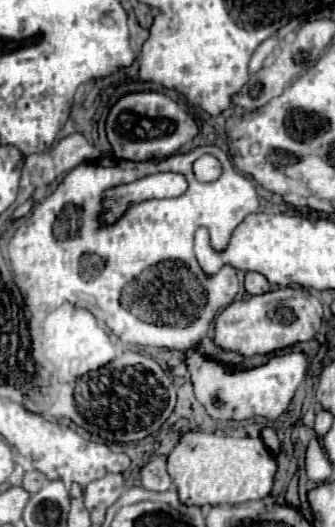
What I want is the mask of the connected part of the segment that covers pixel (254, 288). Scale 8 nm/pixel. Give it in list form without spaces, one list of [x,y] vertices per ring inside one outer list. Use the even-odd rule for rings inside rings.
[[[248,272],[244,286],[246,286],[248,294],[264,294],[264,292],[270,290],[268,280],[262,274],[258,274],[258,272]]]

